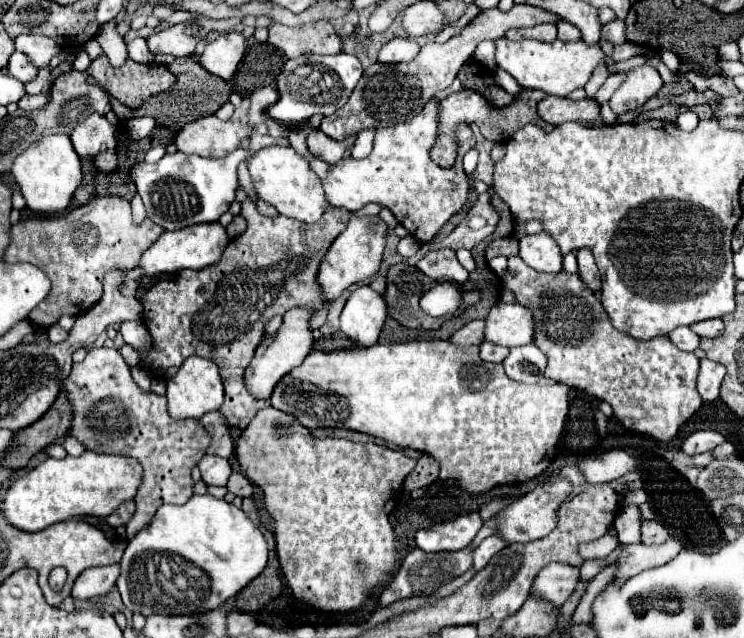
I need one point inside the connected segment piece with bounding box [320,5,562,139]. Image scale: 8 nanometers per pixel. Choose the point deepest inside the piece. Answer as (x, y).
(385, 95)

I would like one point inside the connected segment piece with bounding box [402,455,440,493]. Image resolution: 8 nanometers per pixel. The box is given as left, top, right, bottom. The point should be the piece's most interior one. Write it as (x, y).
(426, 470)

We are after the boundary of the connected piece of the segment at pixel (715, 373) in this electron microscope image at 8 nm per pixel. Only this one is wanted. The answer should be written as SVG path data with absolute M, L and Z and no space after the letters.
M702 359L700 361L700 375L698 375L698 393L704 401L714 401L718 397L722 379L726 375L724 365L710 361L710 359Z

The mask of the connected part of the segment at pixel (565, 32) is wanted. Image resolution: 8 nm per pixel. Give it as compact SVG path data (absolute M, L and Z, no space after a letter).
M562 21L560 27L558 27L558 39L562 39L562 41L576 41L576 39L580 39L580 31L572 23Z

